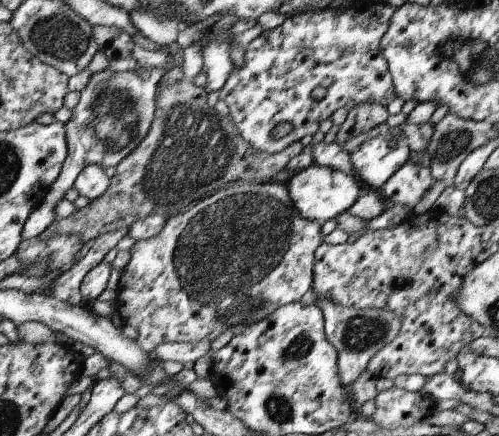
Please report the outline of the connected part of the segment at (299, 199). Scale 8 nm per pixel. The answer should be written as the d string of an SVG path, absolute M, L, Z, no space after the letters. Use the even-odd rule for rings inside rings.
M315 163L303 171L297 171L285 183L285 187L289 191L289 199L293 207L299 211L299 217L319 223L325 223L327 219L335 219L337 215L345 213L355 203L355 199L365 191L359 179L349 177L343 171L335 171L331 167L319 167Z

